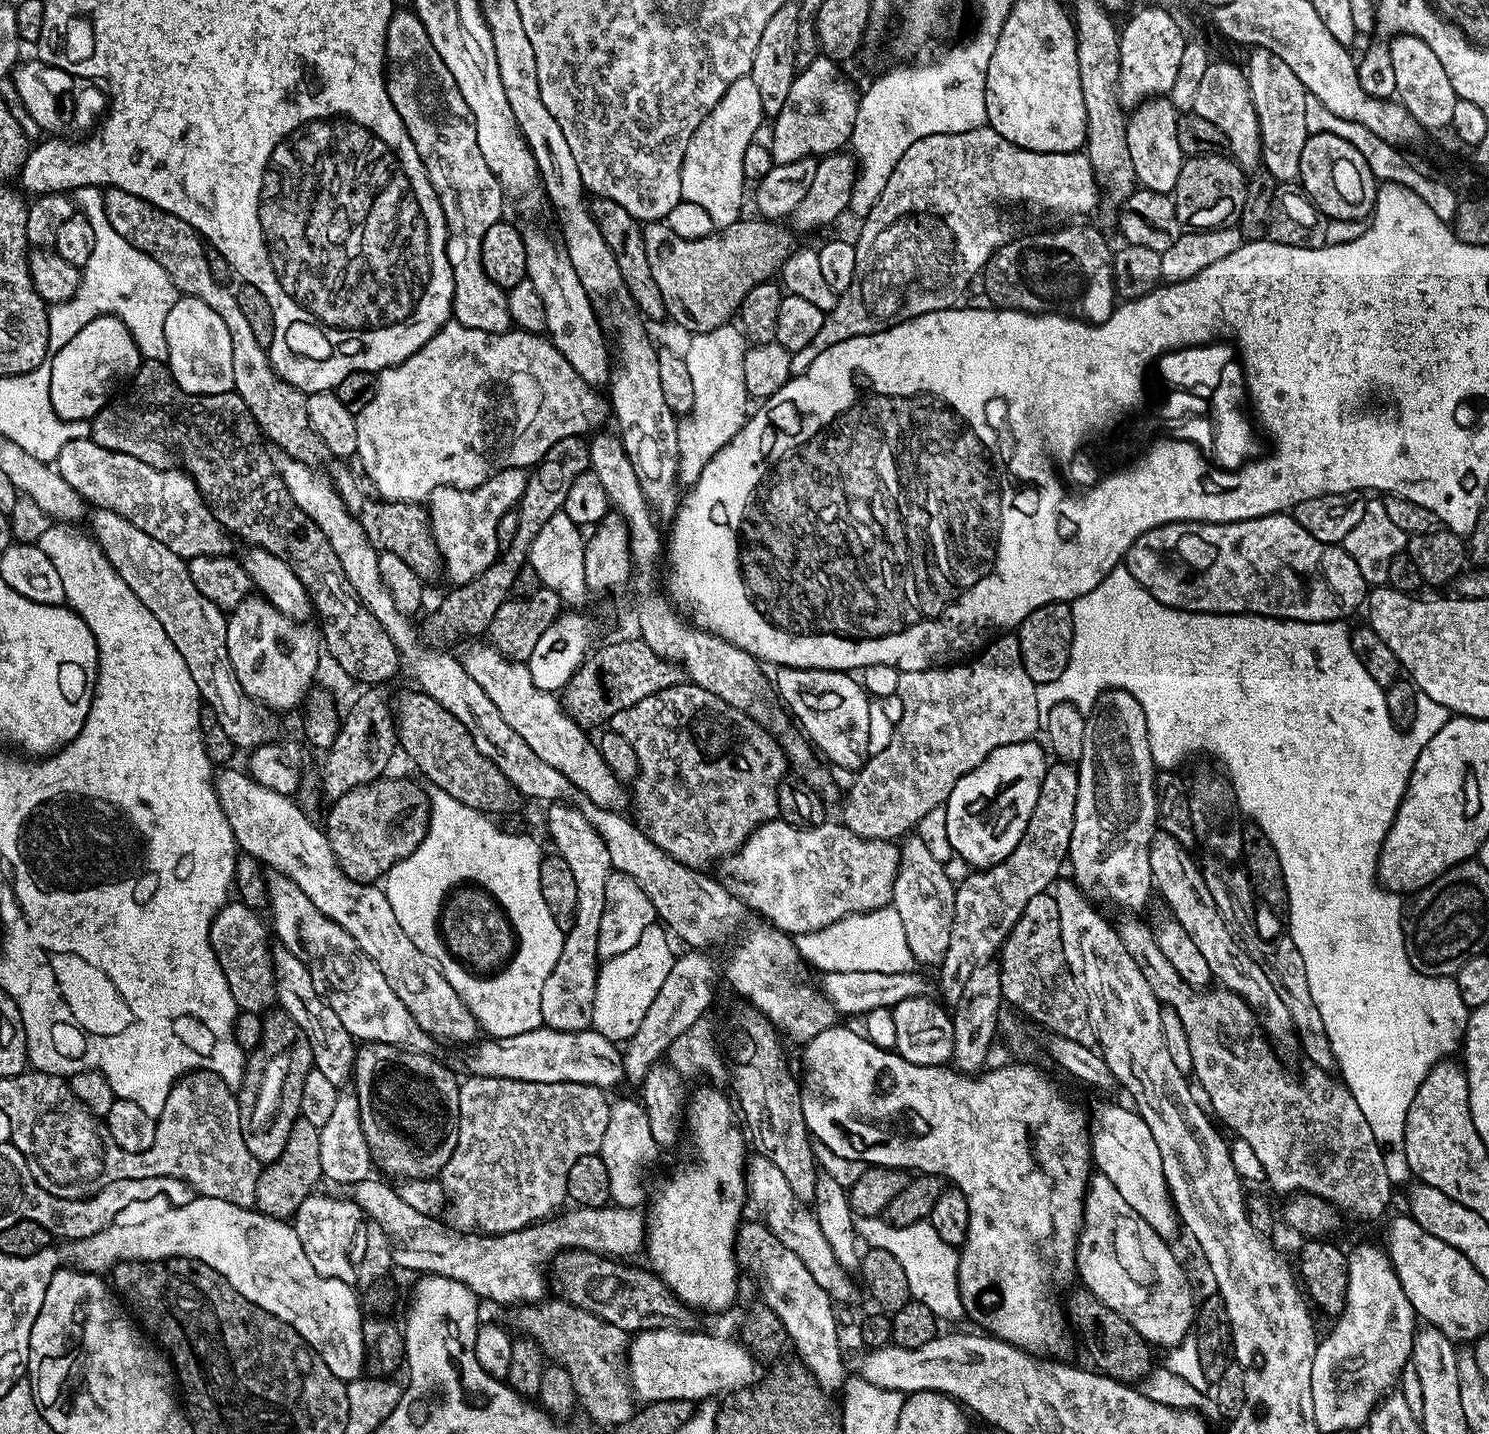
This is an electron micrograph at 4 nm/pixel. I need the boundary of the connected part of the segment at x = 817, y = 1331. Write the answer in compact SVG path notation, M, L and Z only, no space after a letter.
M758 1222L741 1223L736 1240L737 1261L743 1267L746 1265L756 1272L766 1271L764 1302L778 1315L789 1336L791 1347L799 1355L799 1361L825 1392L839 1393L847 1380L848 1370L842 1360L834 1301L816 1283L800 1258L783 1246L765 1223Z

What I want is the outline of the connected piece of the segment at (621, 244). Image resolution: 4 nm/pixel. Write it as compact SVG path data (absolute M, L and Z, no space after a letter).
M605 196L595 197L591 201L590 207L594 222L598 226L598 230L602 232L602 238L606 238L606 246L610 246L610 250L614 250L618 270L622 270L624 292L630 297L631 303L643 317L649 316L652 320L665 319L662 294L658 290L658 282L654 282L654 274L650 274L650 262L646 259L646 242L641 221L626 214L626 210L622 206L618 206L618 202L610 202L610 198Z

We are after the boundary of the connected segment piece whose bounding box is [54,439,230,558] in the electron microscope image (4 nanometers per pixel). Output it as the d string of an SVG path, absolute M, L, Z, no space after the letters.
M85 439L66 443L54 461L54 469L89 505L109 508L111 512L116 512L134 526L138 526L138 530L150 534L150 538L162 542L162 546L170 546L174 554L191 558L223 556L229 551L229 533L224 531L224 527L217 522L214 514L208 509L207 502L192 478L179 467L170 467L166 470L155 469L128 454L108 450L98 446L98 443L92 439Z

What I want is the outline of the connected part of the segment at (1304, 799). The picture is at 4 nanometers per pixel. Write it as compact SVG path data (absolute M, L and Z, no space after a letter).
M1123 566L1110 570L1110 574L1106 574L1106 578L1098 582L1098 586L1094 586L1094 590L1071 601L1071 606L1070 658L1066 662L1066 670L1062 670L1062 678L1039 685L1041 701L1048 706L1073 704L1077 710L1087 714L1092 711L1101 692L1110 688L1124 688L1130 694L1134 694L1134 698L1138 698L1138 706L1142 706L1146 714L1150 754L1157 769L1179 769L1178 766L1183 760L1198 755L1200 751L1204 751L1208 756L1217 756L1224 763L1223 771L1236 795L1237 809L1255 827L1260 828L1262 834L1266 834L1266 838L1270 838L1270 846L1274 846L1278 854L1278 862L1284 875L1284 887L1288 889L1286 932L1297 947L1298 953L1302 954L1310 995L1319 1013L1322 1014L1326 1038L1329 1039L1339 1077L1348 1087L1350 1094L1354 1094L1358 1110L1366 1114L1370 1130L1374 1130L1374 1138L1382 1148L1386 1178L1390 1178L1393 1186L1407 1185L1412 1171L1404 1149L1404 1127L1410 1102L1414 1102L1414 1094L1418 1086L1422 1086L1426 1074L1430 1074L1430 1070L1441 1060L1451 1057L1455 1048L1457 1051L1461 1047L1464 1032L1468 1029L1470 1011L1466 1002L1462 1002L1462 994L1458 994L1458 986L1453 977L1422 974L1412 965L1406 954L1401 897L1388 891L1376 874L1376 867L1380 861L1380 843L1386 838L1398 814L1398 806L1408 789L1408 779L1414 770L1418 754L1424 748L1424 740L1421 737L1408 736L1412 734L1405 734L1394 726L1386 706L1385 689L1381 688L1378 682L1374 682L1370 674L1366 674L1366 666L1362 666L1362 662L1352 649L1349 629L1347 627L1344 629L1345 625L1339 620L1298 622L1276 620L1272 616L1249 616L1239 612L1181 612L1178 608L1171 608L1158 602L1137 582L1134 574L1130 574L1130 570Z

